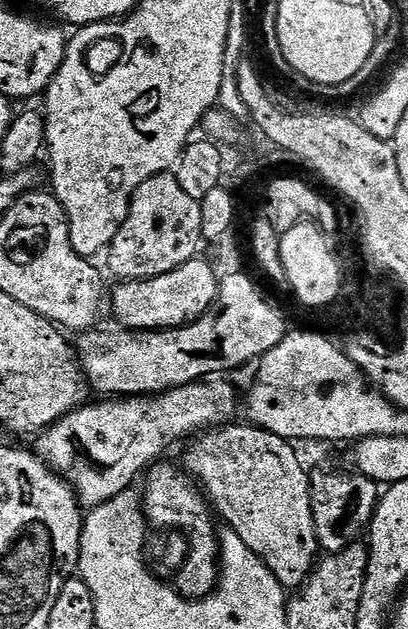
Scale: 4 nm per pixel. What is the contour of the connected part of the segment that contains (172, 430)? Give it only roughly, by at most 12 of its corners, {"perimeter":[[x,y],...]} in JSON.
{"perimeter":[[204,378],[74,408],[33,451],[84,509],[241,400]]}

